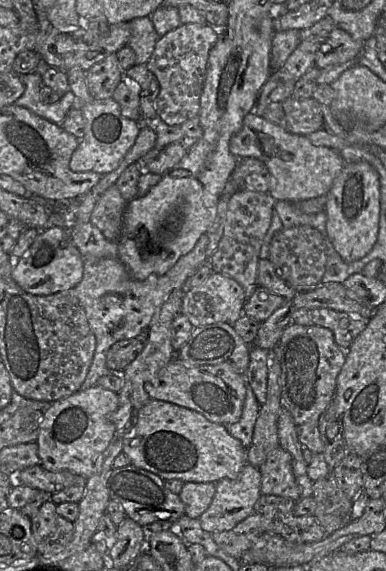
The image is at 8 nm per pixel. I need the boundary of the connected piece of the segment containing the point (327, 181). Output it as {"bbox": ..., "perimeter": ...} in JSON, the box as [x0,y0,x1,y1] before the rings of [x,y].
{"bbox":[229,113,345,201],"perimeter":[[[256,113],[245,116],[241,130],[230,139],[229,149],[237,159],[262,161],[271,174],[268,193],[282,201],[303,201],[327,195],[345,166],[340,151],[316,146],[305,136],[290,133]]]}

